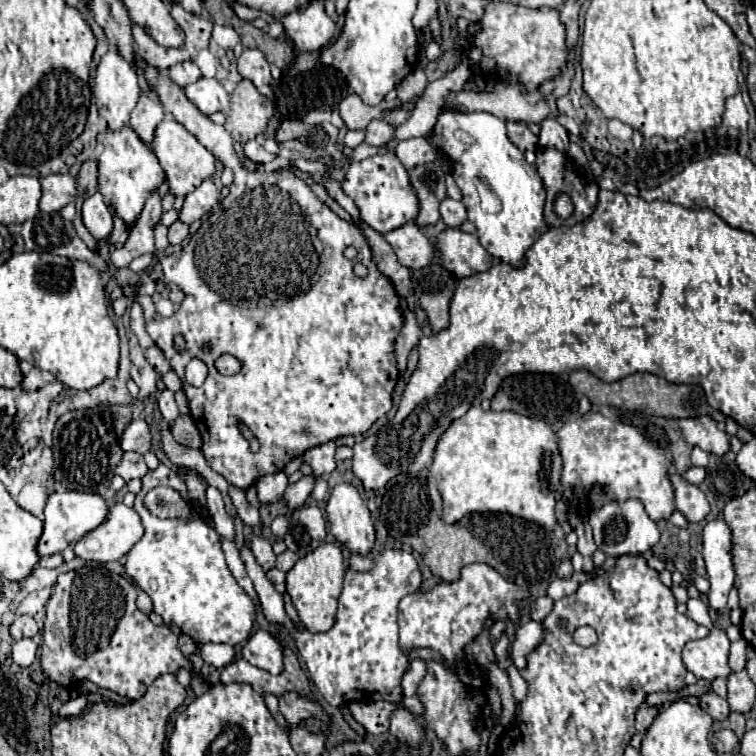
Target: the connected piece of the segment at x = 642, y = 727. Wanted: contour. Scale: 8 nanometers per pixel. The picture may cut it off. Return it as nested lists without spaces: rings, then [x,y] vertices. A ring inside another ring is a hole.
[[[641,706],[639,712],[637,712],[637,716],[635,716],[635,728],[637,728],[637,732],[639,732],[639,734],[645,734],[647,728],[653,724],[653,720],[655,720],[657,714],[659,714],[657,708]]]

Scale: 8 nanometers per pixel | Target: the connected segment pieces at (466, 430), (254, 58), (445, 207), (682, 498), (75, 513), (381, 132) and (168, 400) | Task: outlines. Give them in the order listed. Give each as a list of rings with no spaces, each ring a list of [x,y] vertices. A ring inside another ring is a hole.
[[[471,406],[463,418],[453,420],[449,428],[441,434],[429,470],[437,480],[437,488],[443,496],[445,524],[455,524],[463,516],[473,512],[505,512],[543,524],[549,530],[553,530],[557,522],[553,508],[559,490],[561,454],[557,446],[557,436],[545,420],[529,418],[517,412],[493,412],[483,410],[481,406]]]
[[[243,48],[243,54],[237,58],[237,70],[241,78],[251,80],[257,88],[271,82],[269,62],[257,48]]]
[[[445,198],[441,202],[441,220],[449,226],[449,228],[457,228],[467,220],[467,212],[463,202],[455,202],[451,198]]]
[[[675,472],[671,474],[671,482],[673,482],[673,488],[675,488],[675,506],[677,506],[677,510],[687,518],[687,522],[703,522],[705,516],[711,510],[705,494],[697,486],[683,480]]]
[[[55,492],[49,496],[45,506],[45,522],[43,522],[43,536],[39,538],[37,552],[39,556],[49,556],[63,552],[67,546],[73,546],[73,542],[79,542],[89,530],[95,530],[105,522],[109,516],[109,502],[101,498],[101,494],[89,494],[89,492]]]
[[[373,120],[365,130],[365,142],[371,146],[385,146],[395,140],[395,126],[387,124],[385,120]]]
[[[163,390],[161,392],[161,396],[159,396],[159,410],[161,410],[163,418],[169,422],[169,426],[173,426],[177,416],[179,416],[179,410],[177,410],[177,404],[173,400],[173,392],[171,390]]]

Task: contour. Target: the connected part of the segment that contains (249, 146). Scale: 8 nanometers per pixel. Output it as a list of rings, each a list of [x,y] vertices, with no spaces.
[[[249,140],[249,142],[245,142],[243,144],[243,152],[245,152],[245,156],[249,158],[249,160],[253,160],[253,162],[259,162],[259,164],[265,164],[265,162],[271,162],[275,156],[273,154],[269,154],[261,144],[257,144],[255,140]]]

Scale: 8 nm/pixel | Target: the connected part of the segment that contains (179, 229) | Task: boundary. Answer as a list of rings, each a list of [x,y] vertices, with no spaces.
[[[175,222],[169,226],[169,244],[181,244],[189,234],[189,226],[183,222]]]

